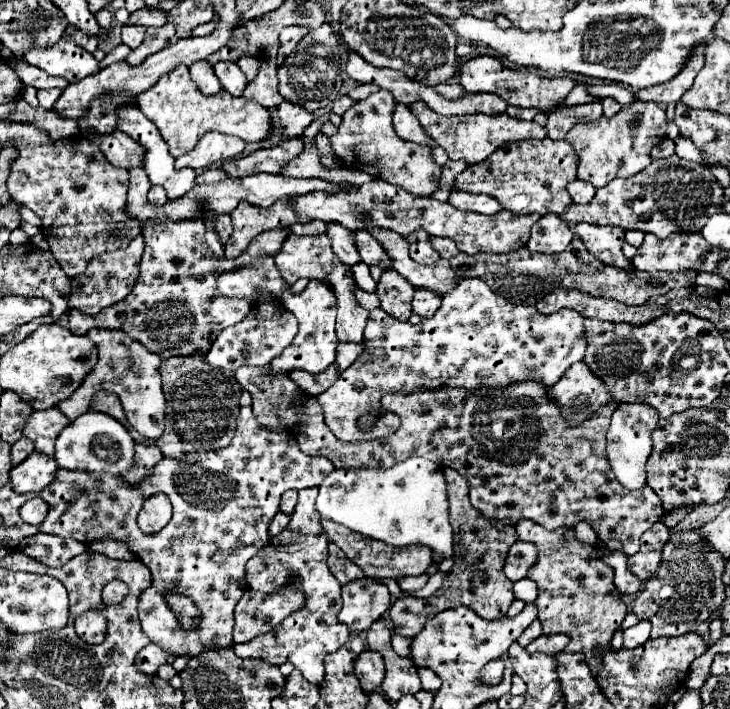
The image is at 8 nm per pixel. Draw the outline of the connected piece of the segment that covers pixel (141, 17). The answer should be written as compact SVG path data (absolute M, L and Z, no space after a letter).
M139 9L129 15L129 23L143 25L143 27L161 27L167 21L167 11L161 9Z

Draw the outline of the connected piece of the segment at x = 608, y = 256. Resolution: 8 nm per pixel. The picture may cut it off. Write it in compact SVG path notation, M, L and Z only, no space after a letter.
M591 223L575 225L575 233L585 243L587 251L595 255L599 261L611 267L625 267L625 255L621 251L623 245L623 229L619 227L599 227Z

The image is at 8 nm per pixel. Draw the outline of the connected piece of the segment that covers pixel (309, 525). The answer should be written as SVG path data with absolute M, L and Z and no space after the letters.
M317 487L301 489L289 527L283 529L277 537L271 537L269 541L271 549L267 545L259 555L255 555L247 563L247 585L251 589L265 591L265 593L277 591L281 583L287 583L289 577L297 573L301 577L303 591L307 595L307 607L283 619L283 623L279 623L279 627L275 627L269 635L255 637L241 645L233 645L235 653L243 659L245 657L263 659L271 665L281 665L289 661L295 665L295 669L301 671L301 675L309 683L321 683L325 655L331 651L337 651L349 641L347 627L337 623L337 613L339 613L339 603L341 603L341 585L327 567L329 539L321 527L321 517L315 511L315 497L317 497Z

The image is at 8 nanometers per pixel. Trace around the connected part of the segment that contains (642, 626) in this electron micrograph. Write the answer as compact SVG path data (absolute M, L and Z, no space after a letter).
M641 620L637 625L625 629L623 633L623 647L627 649L635 649L639 645L643 645L650 638L651 625L646 620Z

